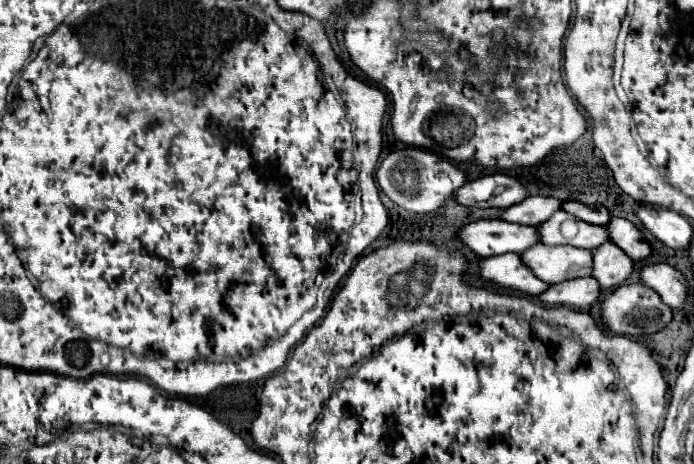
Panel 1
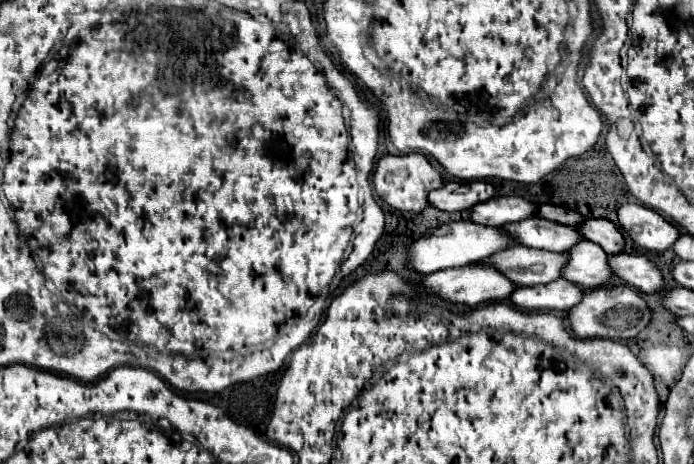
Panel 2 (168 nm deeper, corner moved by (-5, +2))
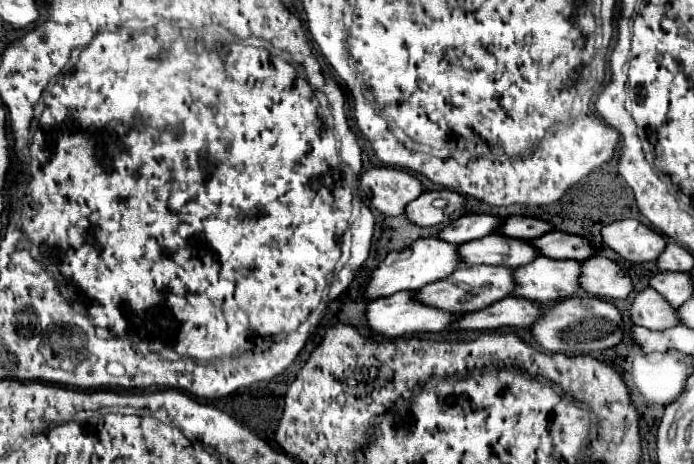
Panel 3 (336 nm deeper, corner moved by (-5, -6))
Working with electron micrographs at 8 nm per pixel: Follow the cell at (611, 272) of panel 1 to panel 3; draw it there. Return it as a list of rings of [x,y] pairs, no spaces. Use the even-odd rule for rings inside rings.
[[[534,258],[530,264],[514,270],[514,290],[510,296],[530,302],[556,302],[578,292],[578,262],[550,262]]]

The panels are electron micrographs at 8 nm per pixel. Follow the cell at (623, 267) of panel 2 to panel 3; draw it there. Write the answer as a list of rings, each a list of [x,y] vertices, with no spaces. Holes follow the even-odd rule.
[[[592,256],[582,262],[580,290],[602,300],[628,298],[632,292],[632,278],[624,268],[604,256]]]

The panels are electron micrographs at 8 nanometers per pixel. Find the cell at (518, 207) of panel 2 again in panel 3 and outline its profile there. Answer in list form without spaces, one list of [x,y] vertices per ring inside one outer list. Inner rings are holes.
[[[468,214],[468,216],[462,216],[462,218],[450,222],[446,228],[442,228],[436,234],[436,238],[460,246],[462,242],[484,238],[486,234],[494,232],[494,226],[498,226],[498,222],[502,222],[502,220],[488,216],[488,214]]]

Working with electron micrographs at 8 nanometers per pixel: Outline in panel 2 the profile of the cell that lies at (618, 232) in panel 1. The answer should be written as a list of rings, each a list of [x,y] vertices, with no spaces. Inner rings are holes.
[[[588,218],[584,224],[578,226],[578,230],[582,230],[582,236],[586,240],[600,244],[610,256],[624,252],[626,240],[624,240],[622,230],[606,218]]]

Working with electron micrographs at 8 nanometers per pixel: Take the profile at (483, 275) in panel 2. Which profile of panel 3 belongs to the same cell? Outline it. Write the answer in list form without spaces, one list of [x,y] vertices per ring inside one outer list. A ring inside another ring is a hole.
[[[402,292],[402,294],[392,294],[388,298],[378,298],[368,304],[364,310],[366,316],[366,326],[372,332],[372,336],[386,336],[386,338],[410,338],[416,334],[424,332],[440,332],[444,330],[454,318],[460,318],[462,314],[442,314],[440,310],[430,310],[430,306],[418,306],[410,298],[414,292]]]

